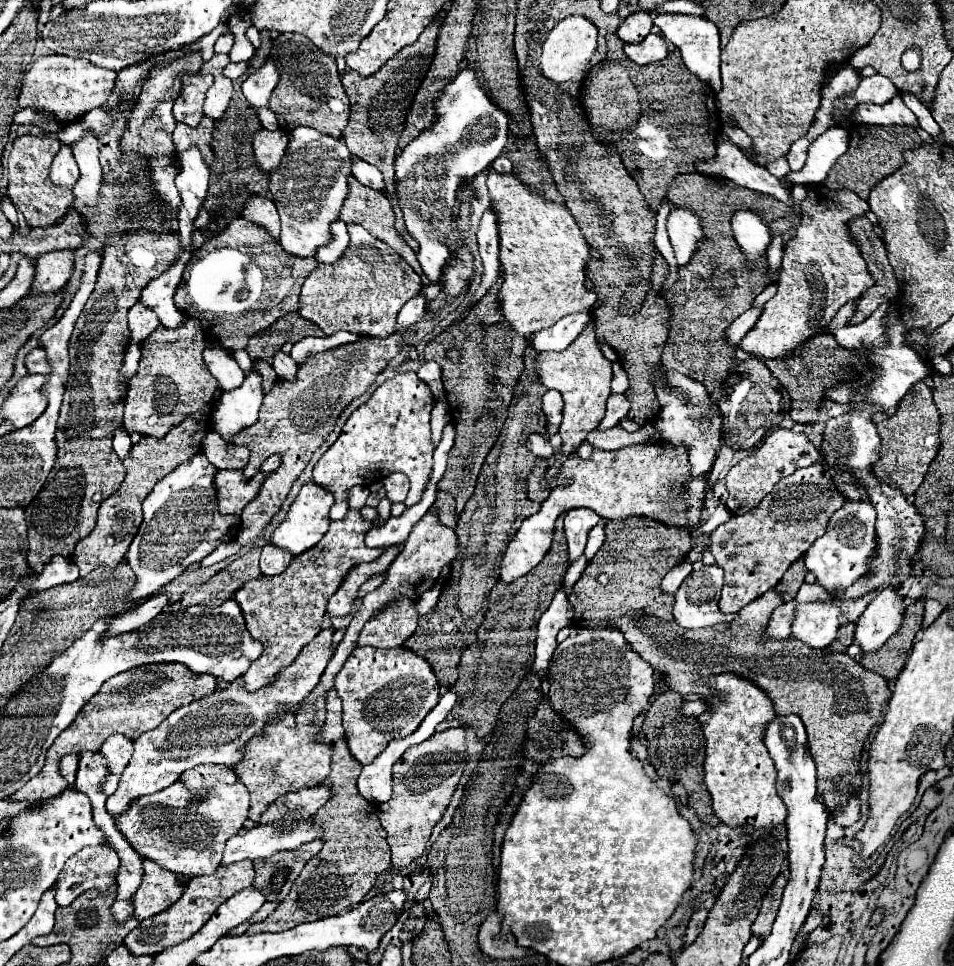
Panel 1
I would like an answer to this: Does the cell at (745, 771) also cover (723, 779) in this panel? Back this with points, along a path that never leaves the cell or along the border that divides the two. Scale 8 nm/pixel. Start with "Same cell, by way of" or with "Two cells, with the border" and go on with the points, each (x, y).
Same cell, by way of (735, 774)

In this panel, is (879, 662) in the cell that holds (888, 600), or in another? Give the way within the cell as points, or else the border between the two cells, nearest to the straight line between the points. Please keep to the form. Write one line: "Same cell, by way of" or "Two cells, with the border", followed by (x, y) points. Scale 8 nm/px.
Two cells, with the border (861, 655), (875, 653), (875, 651), (878, 651), (881, 647), (883, 647), (883, 645), (885, 645), (887, 639), (890, 639), (899, 630), (906, 608)

